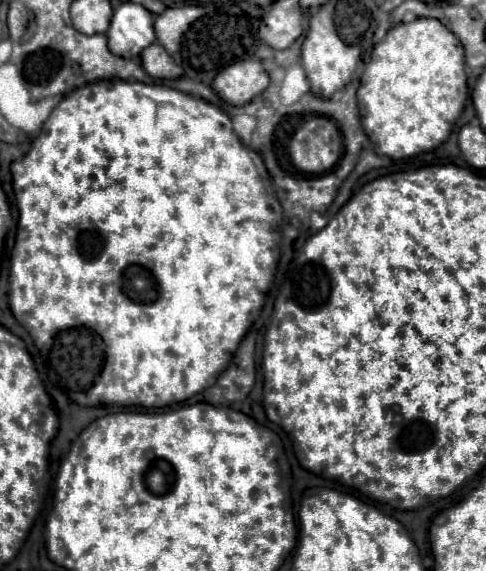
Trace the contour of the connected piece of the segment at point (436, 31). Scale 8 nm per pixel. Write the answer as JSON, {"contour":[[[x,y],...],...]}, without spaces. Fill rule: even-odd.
{"contour":[[[415,19],[393,27],[383,41],[373,47],[371,61],[367,63],[361,85],[357,89],[359,113],[375,151],[391,159],[415,157],[419,153],[439,147],[451,133],[457,117],[467,101],[467,75],[465,75],[465,51],[459,39],[437,19]]]}

